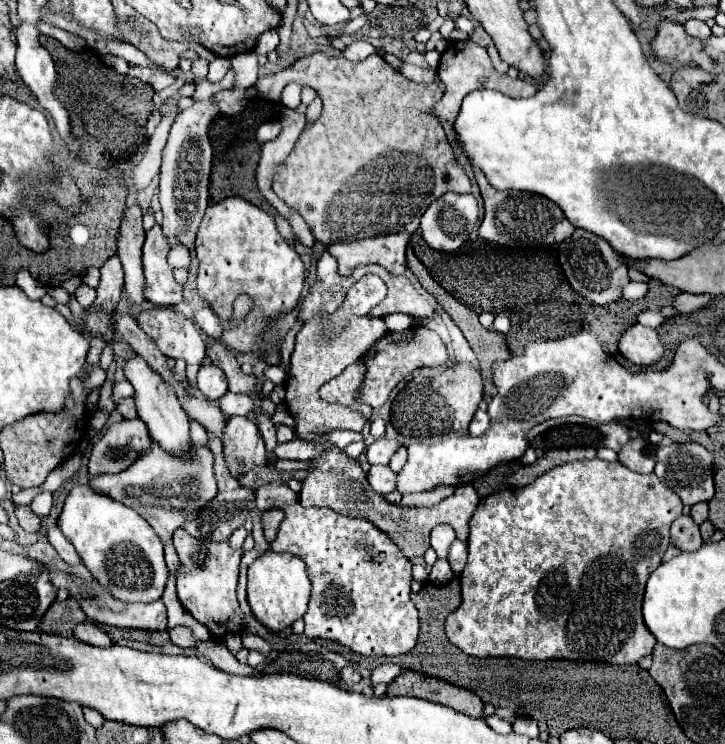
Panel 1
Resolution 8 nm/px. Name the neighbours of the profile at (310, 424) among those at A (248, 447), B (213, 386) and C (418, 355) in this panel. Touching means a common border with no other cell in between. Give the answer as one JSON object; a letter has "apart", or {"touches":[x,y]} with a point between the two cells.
{"A":"apart","B":"apart","C":{"touches":[373,344]}}

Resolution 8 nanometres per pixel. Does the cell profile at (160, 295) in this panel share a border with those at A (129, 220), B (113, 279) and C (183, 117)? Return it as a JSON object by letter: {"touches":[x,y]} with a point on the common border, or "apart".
{"A":{"touches":[142,265]},"B":"apart","C":{"touches":[164,237]}}

